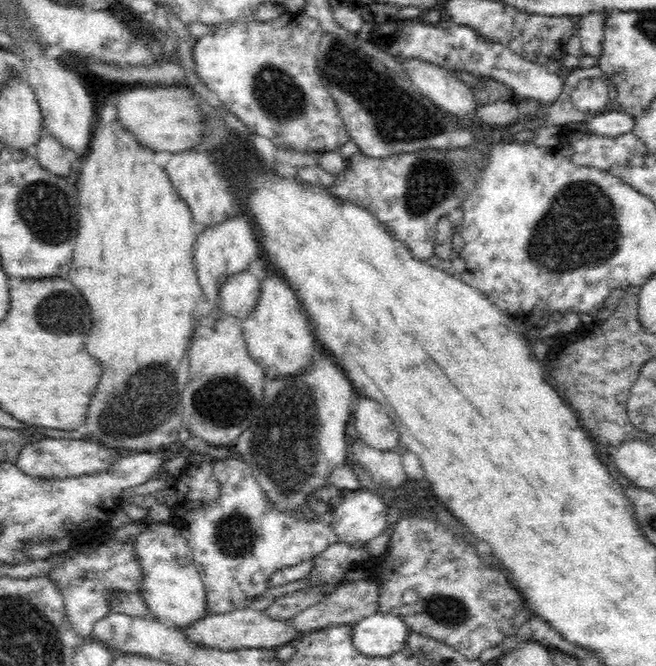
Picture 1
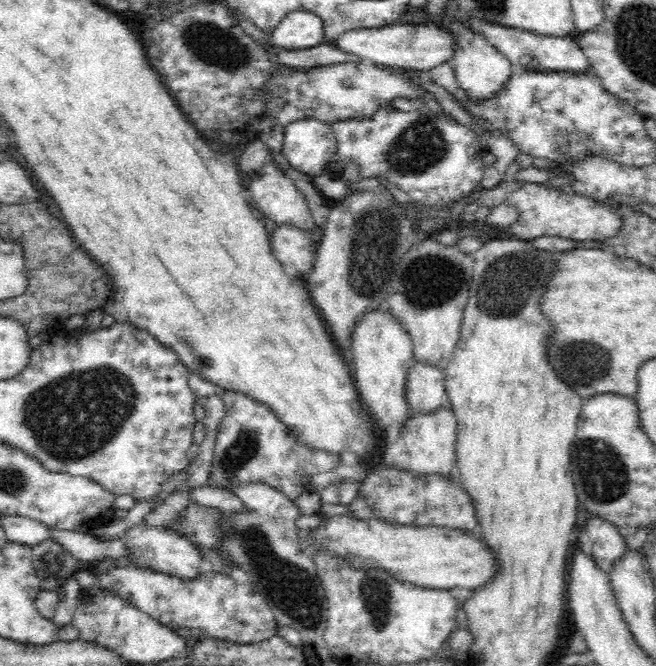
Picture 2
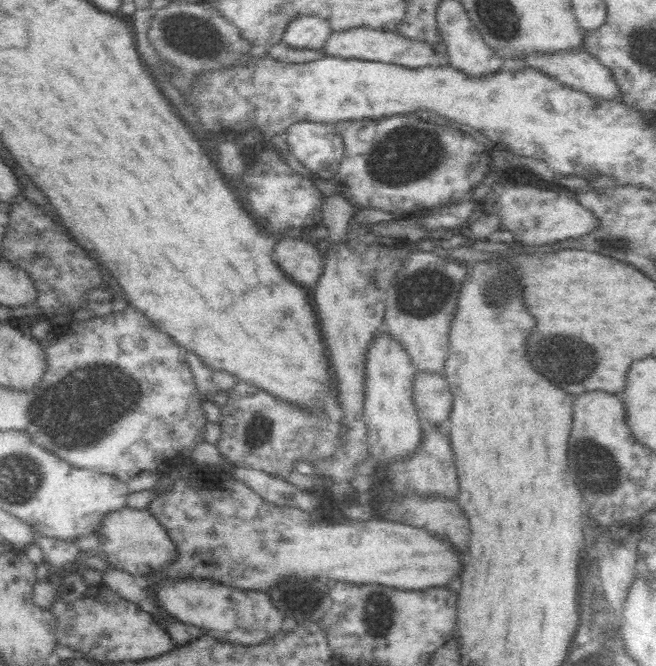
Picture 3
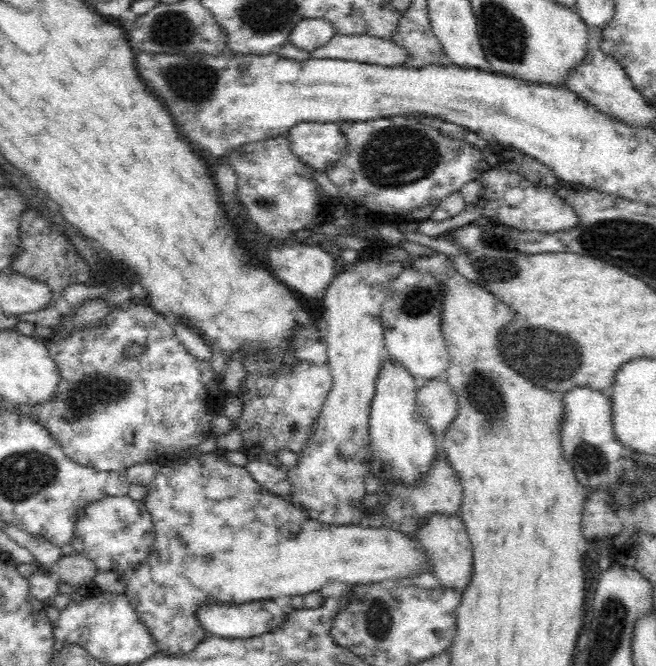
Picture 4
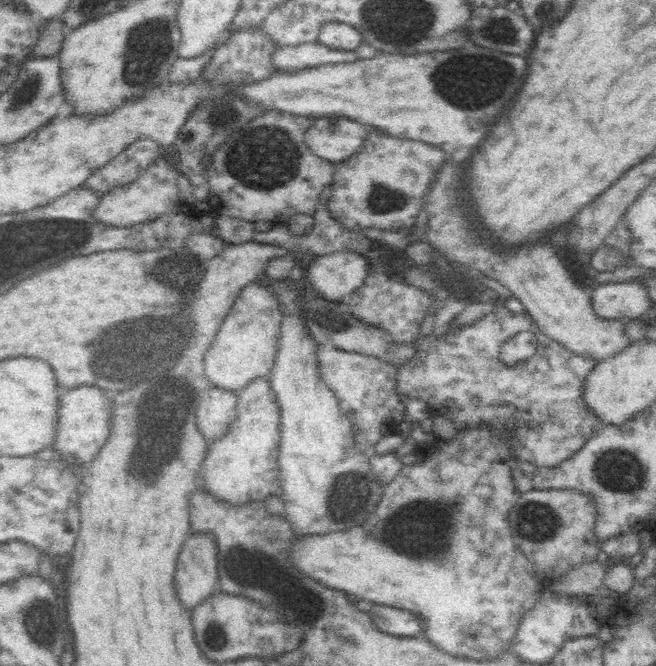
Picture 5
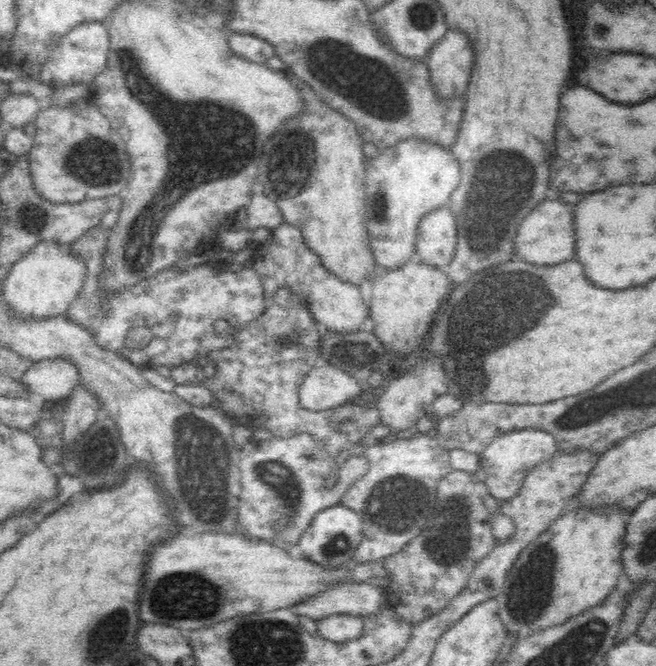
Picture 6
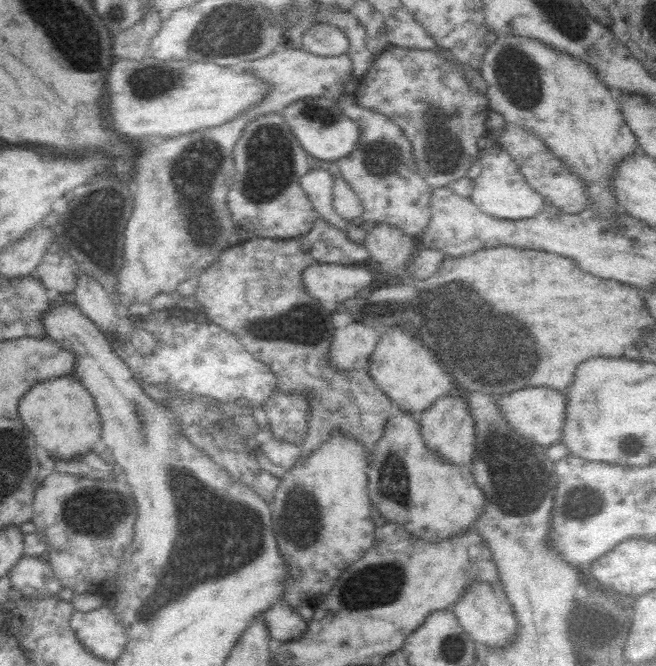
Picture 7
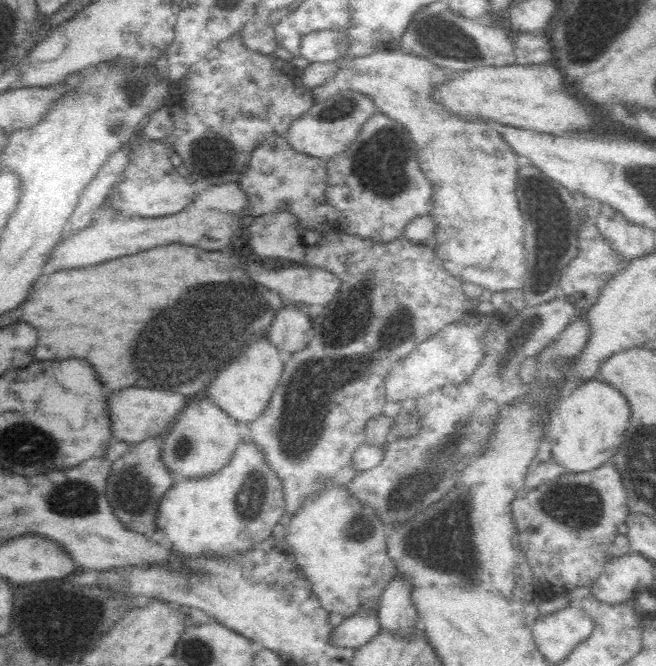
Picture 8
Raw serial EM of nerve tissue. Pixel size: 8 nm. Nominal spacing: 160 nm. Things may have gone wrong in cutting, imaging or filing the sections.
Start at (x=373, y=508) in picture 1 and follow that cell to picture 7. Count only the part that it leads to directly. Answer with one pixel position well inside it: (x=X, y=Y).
(x=319, y=124)

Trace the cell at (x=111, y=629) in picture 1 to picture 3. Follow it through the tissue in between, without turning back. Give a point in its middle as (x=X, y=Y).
(x=581, y=71)

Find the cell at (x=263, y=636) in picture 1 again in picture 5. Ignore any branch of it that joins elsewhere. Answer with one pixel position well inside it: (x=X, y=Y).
(x=292, y=59)

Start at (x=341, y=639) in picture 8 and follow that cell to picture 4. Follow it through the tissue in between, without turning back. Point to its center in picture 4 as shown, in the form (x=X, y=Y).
(x=246, y=621)

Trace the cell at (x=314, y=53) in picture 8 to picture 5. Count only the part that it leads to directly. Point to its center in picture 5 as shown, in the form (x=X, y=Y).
(x=339, y=37)

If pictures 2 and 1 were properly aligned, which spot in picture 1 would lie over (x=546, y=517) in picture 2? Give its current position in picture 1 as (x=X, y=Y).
(x=101, y=160)

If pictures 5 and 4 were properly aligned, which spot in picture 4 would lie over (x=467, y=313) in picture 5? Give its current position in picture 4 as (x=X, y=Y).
(x=188, y=313)

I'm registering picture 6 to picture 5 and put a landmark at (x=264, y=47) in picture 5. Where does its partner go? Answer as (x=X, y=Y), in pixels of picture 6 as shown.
(x=410, y=614)

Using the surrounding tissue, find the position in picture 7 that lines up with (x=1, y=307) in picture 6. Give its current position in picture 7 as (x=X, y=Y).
(x=5, y=382)

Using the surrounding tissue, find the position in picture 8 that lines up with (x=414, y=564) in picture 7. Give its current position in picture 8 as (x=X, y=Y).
(x=241, y=564)

